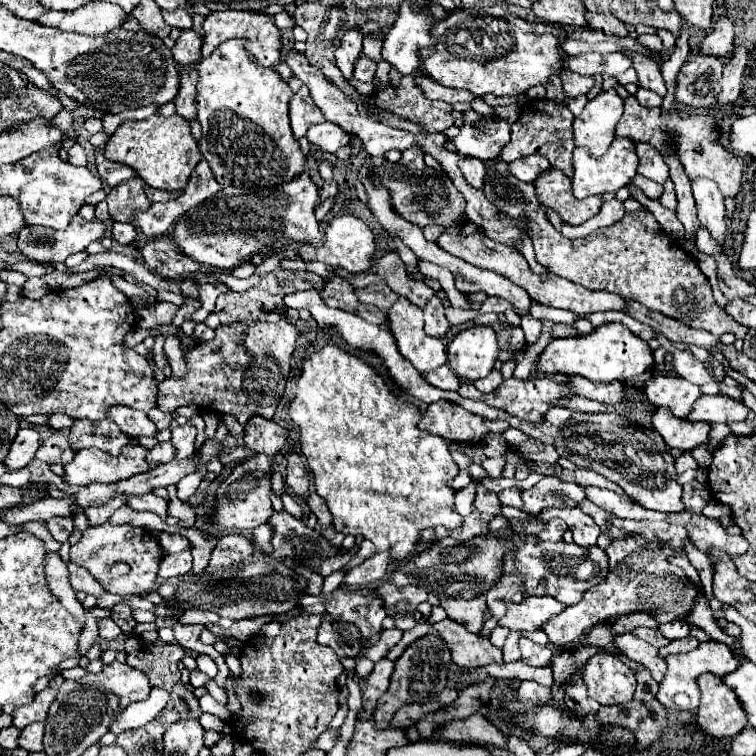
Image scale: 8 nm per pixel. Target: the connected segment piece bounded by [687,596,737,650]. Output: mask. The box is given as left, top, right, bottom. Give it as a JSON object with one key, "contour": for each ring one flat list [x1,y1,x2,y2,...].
{"contour":[[701,596,701,600,697,600,697,604,695,604,693,612,689,614,689,620,687,620,687,622,693,624,693,626,699,626,701,630,705,630,713,640,727,642,731,648,737,650,737,646,735,646,737,640,731,638,731,636,727,636,727,634,723,634,723,628,717,626,717,620,715,620,715,616,713,616,713,610,707,606,705,596]]}

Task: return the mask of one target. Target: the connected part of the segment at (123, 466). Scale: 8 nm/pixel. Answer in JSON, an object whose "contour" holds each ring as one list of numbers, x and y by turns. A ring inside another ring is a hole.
{"contour":[[129,442,121,448,117,456,111,456,99,448,87,448,75,454,73,462,65,466,65,480,75,486,89,486,95,482,113,484,127,480,135,474,149,472,157,468,157,464,149,464,145,460,147,448,135,442]]}

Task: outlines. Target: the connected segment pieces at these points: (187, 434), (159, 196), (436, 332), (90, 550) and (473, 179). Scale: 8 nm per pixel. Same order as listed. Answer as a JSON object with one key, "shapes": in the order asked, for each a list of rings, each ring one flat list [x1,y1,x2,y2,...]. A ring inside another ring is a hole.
{"shapes":[[[191,422,171,430,171,442,177,448,177,454,175,454,177,460,193,456,193,452,195,452,195,438,197,438,197,428]],[[145,186,145,194,151,202,167,202,167,200,173,200,177,198,181,192,167,192,167,190,155,190,155,188,149,188]],[[437,294,431,296,423,310,425,310,425,332,427,332,429,336,437,336,437,338,445,336,451,324,449,324,447,318,445,318,445,312,443,312,445,308,443,308,439,296,437,296]],[[101,524,87,528,81,534,81,540,71,546,71,560,79,566,85,566,107,592,145,598,151,590,157,588,157,574,163,560,163,550,157,538,153,538,153,534,141,526]],[[477,158,459,160,459,170,461,170,461,174,465,176,465,180,467,180,473,188,481,190,481,186,483,186,483,176,485,176,485,166,483,166,481,160,477,160]]]}

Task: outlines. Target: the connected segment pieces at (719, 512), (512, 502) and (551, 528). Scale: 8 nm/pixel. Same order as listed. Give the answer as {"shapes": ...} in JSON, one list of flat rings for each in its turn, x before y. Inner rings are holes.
{"shapes":[[[711,500,705,508,703,508,703,514,705,516,709,516,709,518,721,518,721,516,729,516,729,508,725,506,725,504,721,504,721,502,715,502,715,500]],[[509,488,509,490,499,492,499,500,505,506,513,506,513,508,519,508,519,510,523,508,521,506,521,490,517,490,517,488]],[[551,520,551,522,547,522,547,526,539,534,539,538,541,540,549,540,549,542,561,542,561,536,563,536,565,530,567,528,565,528,565,522,563,520]]]}

